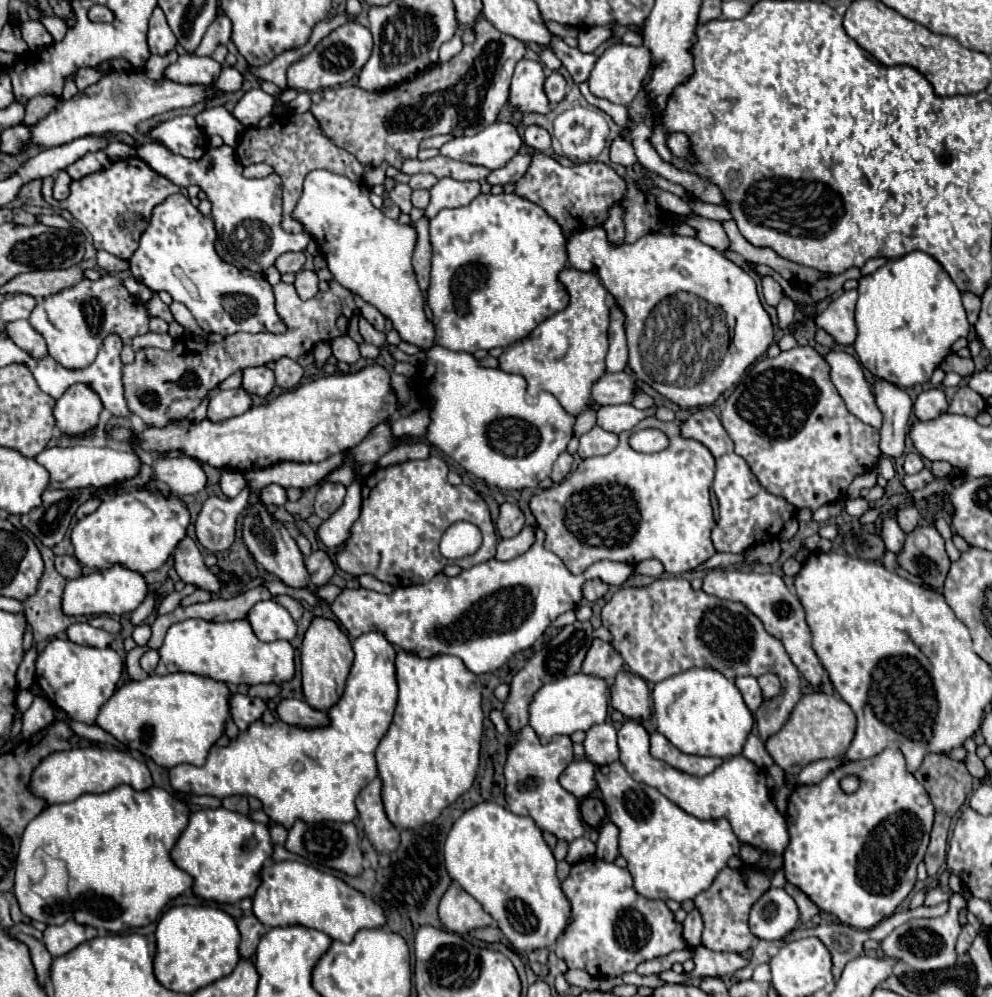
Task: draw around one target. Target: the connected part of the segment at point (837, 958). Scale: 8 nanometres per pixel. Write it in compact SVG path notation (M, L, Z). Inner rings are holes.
M820 924L818 928L808 928L806 936L816 936L832 954L832 974L834 980L842 974L842 968L862 954L862 944L868 940L866 930L858 930L846 924Z

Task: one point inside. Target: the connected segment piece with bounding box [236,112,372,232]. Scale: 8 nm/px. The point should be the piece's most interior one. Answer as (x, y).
(293, 145)

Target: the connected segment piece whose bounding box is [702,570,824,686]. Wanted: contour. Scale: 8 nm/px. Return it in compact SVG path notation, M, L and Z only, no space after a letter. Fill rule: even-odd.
M712 570L706 574L702 590L706 594L716 596L716 598L744 604L754 616L758 616L762 620L766 632L784 644L788 656L792 658L792 662L796 664L800 674L812 686L820 684L824 668L822 668L816 652L810 646L812 634L810 634L810 628L804 620L804 608L802 608L800 600L794 594L790 594L790 590L786 588L784 580L778 574L756 574L756 572L740 572L740 570Z

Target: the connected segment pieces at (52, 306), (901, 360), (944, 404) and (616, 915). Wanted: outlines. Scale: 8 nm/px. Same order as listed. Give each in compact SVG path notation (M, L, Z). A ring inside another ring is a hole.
M104 276L98 282L84 278L80 284L40 300L30 316L32 328L42 334L48 344L48 354L64 368L74 370L86 368L86 364L94 362L92 358L98 354L100 344L108 334L118 334L128 342L134 336L148 332L148 320L146 304L128 294L116 276Z
M910 252L902 258L894 258L894 260L888 260L884 266L880 266L876 272L868 274L868 276L862 276L860 282L858 282L858 304L856 304L856 340L854 340L854 350L862 362L862 366L866 370L870 370L874 376L898 386L898 388L908 388L908 386L914 386L914 384L922 384L922 382L928 382L932 372L938 368L938 364L946 358L946 354L950 354L950 346L960 338L960 336L966 336L968 330L970 330L970 324L966 320L966 312L964 312L964 306L962 306L962 294L960 290L956 288L954 280L948 276L948 272L942 268L942 264L938 264L932 256L924 254L924 252Z
M940 388L922 392L914 402L914 414L918 420L934 420L944 412L948 412L948 400Z
M598 858L578 862L572 866L568 878L562 882L562 892L570 902L570 924L554 942L554 952L568 964L568 968L586 970L594 978L620 976L624 972L634 972L640 962L688 948L688 944L684 944L686 940L682 936L682 924L674 920L672 910L662 900L648 900L640 896L632 888L632 876L626 868Z

